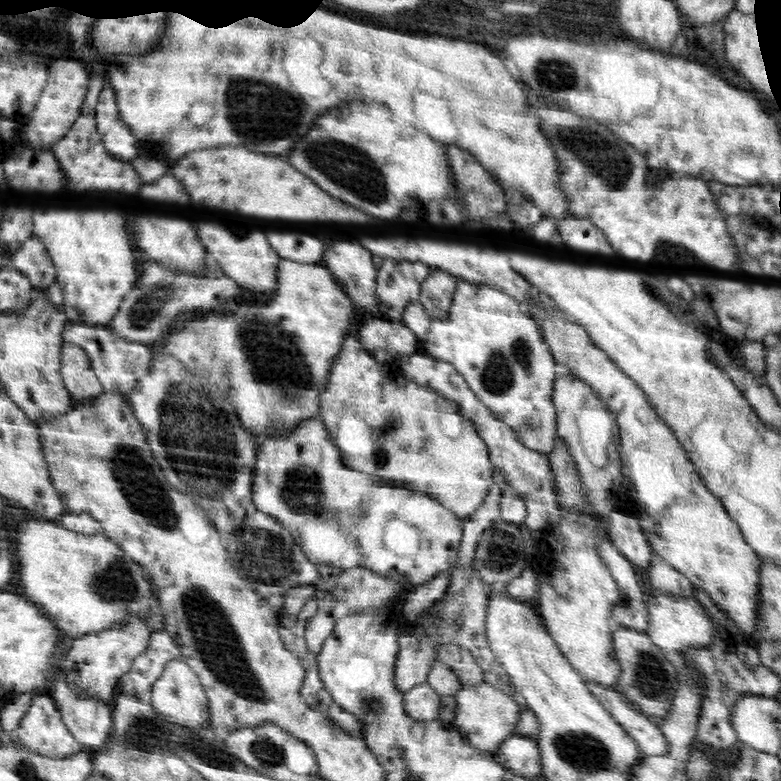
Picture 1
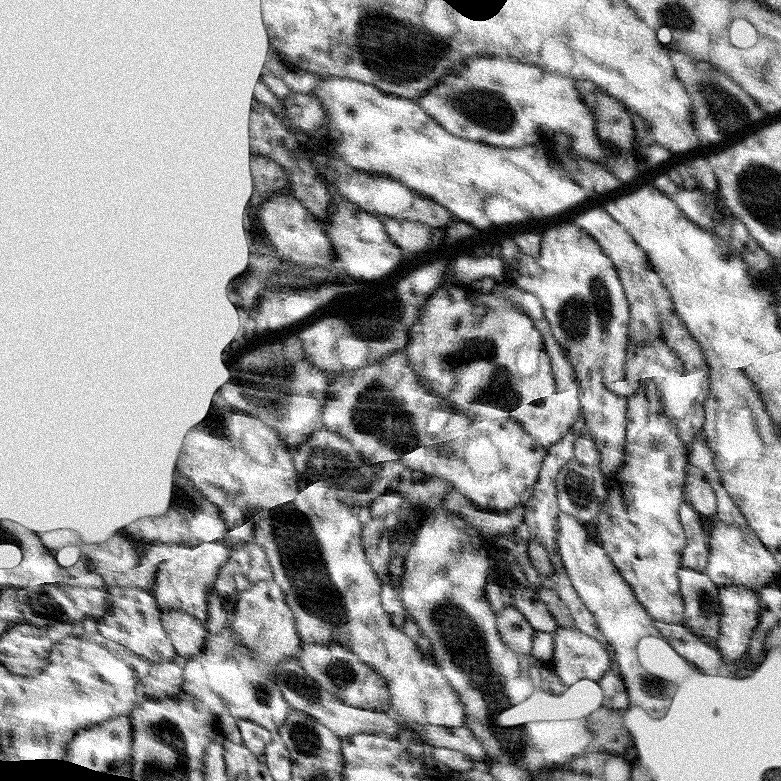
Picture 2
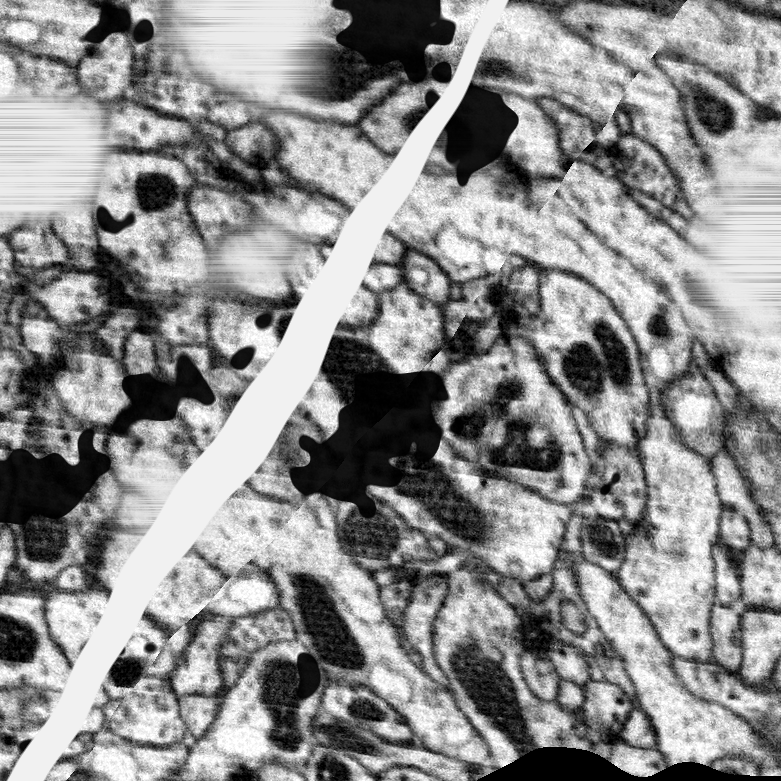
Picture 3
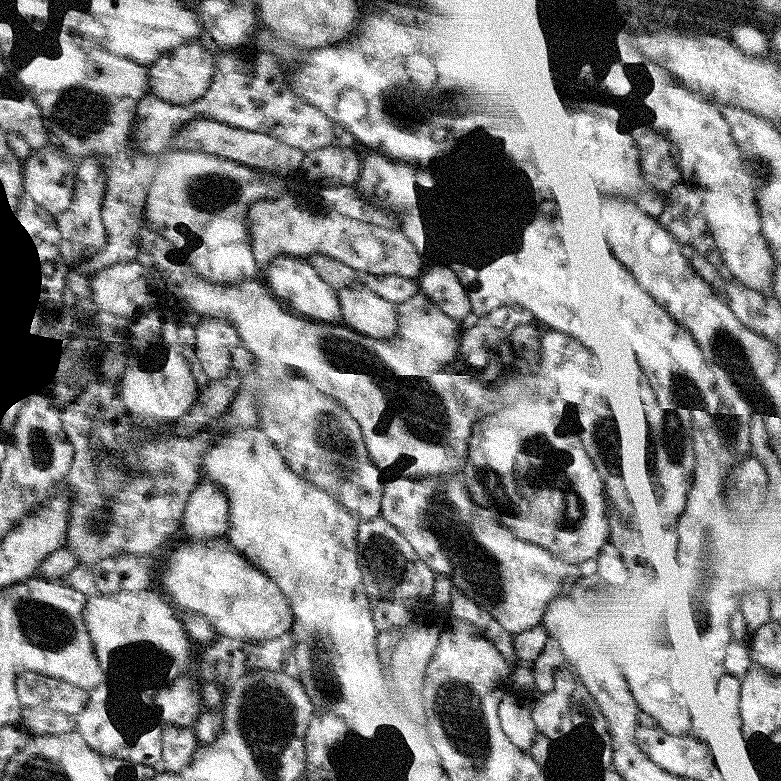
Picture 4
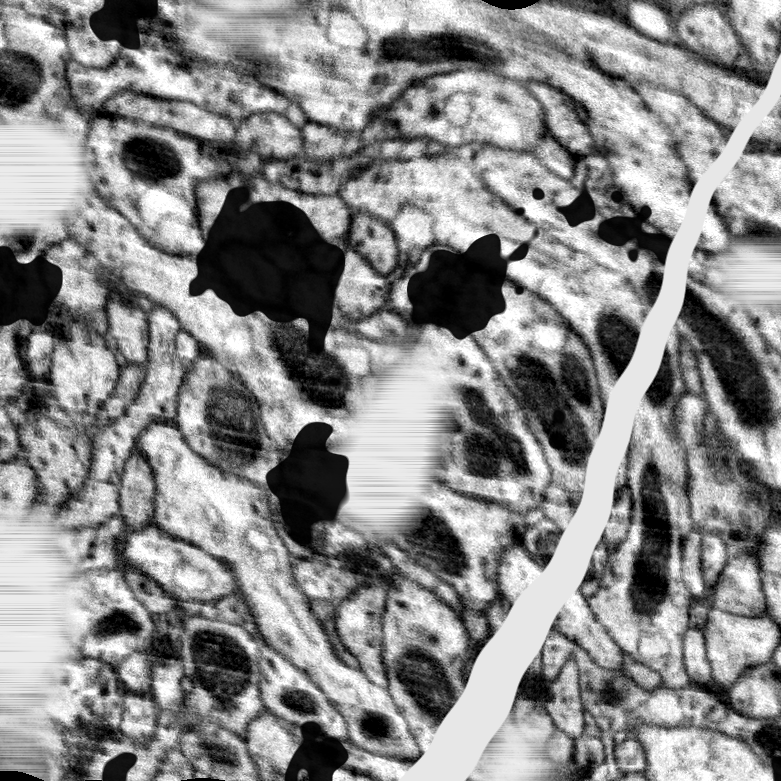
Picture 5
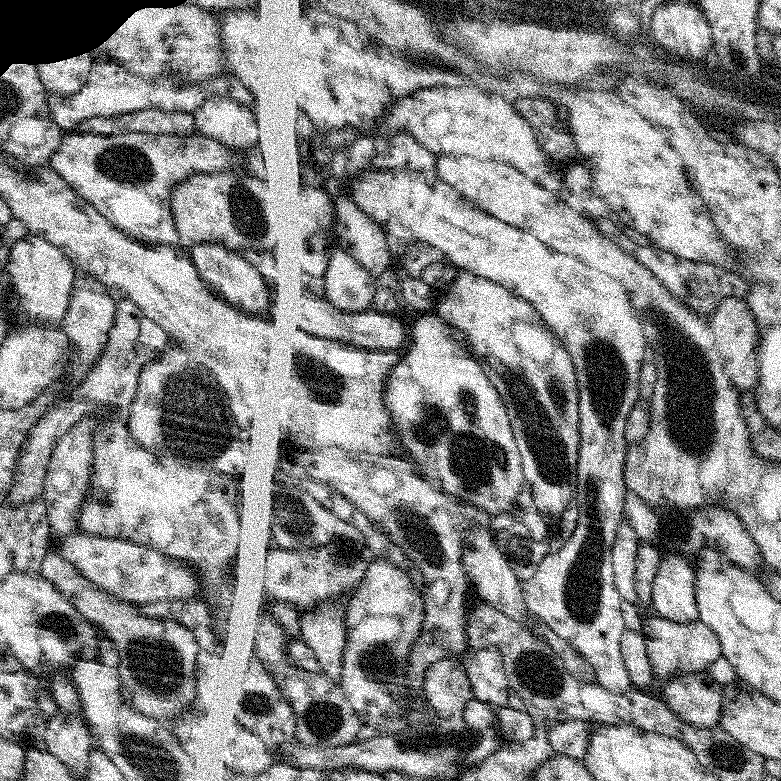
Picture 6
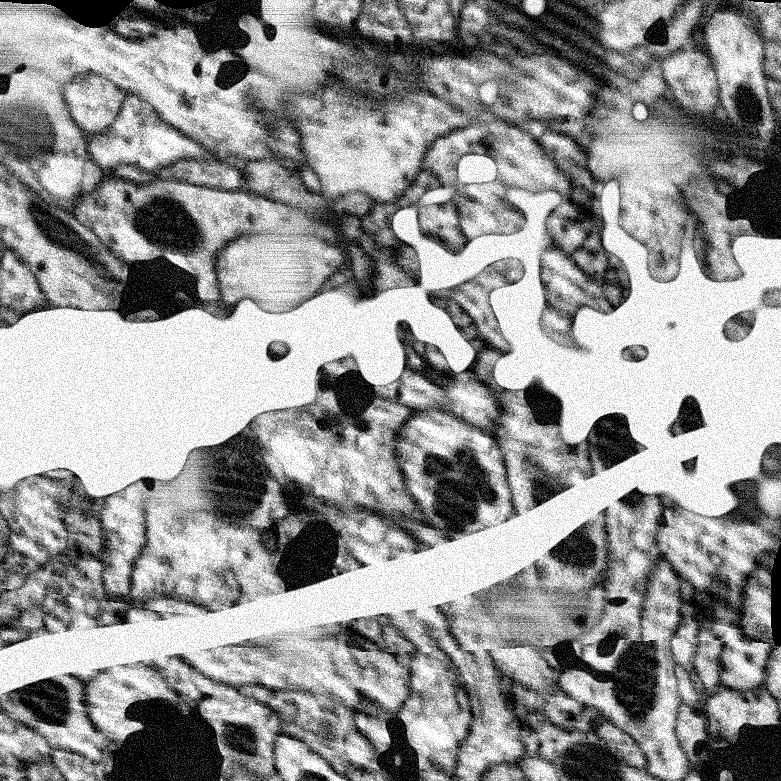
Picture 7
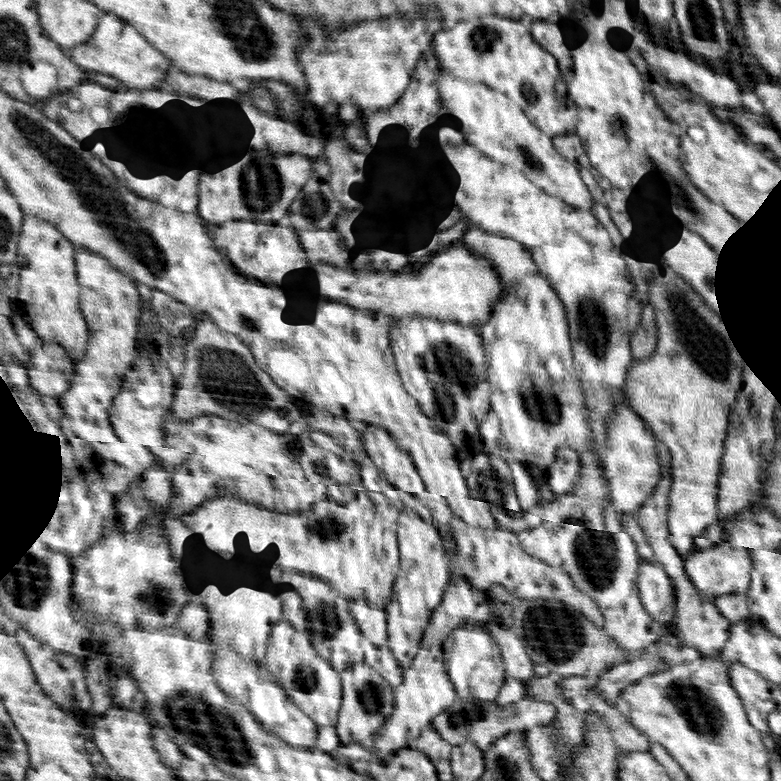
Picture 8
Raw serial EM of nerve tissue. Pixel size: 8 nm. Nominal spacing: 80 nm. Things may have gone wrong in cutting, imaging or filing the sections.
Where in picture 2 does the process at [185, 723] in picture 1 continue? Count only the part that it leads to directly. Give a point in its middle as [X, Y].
[239, 676]

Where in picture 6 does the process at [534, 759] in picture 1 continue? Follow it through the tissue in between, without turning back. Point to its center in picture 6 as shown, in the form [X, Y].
[569, 739]

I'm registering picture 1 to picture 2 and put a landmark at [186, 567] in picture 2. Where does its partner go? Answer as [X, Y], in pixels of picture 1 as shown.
[96, 662]

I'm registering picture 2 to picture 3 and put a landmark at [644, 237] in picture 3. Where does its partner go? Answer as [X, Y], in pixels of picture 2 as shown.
[645, 207]

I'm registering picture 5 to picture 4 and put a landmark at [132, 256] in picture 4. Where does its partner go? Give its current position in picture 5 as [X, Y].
[72, 231]

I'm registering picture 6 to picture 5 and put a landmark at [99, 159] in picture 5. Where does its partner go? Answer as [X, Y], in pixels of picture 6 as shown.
[69, 169]

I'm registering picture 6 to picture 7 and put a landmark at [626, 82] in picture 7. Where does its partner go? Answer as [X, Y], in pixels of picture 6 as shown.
[614, 45]

